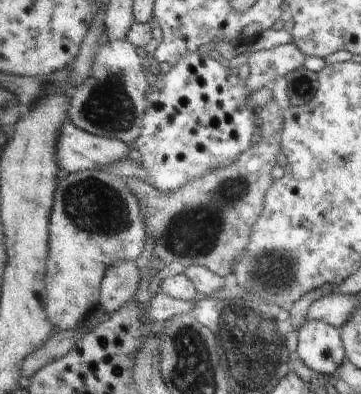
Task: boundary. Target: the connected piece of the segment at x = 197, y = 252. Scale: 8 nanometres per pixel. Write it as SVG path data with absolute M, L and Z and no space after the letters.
M270 101L262 111L263 137L257 145L252 146L226 168L218 168L209 174L188 182L177 192L166 193L154 187L149 180L138 178L127 179L131 190L139 197L143 205L143 217L147 222L148 235L155 241L154 254L162 258L164 264L178 261L185 266L206 266L215 274L230 275L235 273L235 265L249 246L252 230L262 217L267 204L268 192L276 183L274 167L278 165L278 155L282 153L280 130L284 123L284 109L275 101Z

